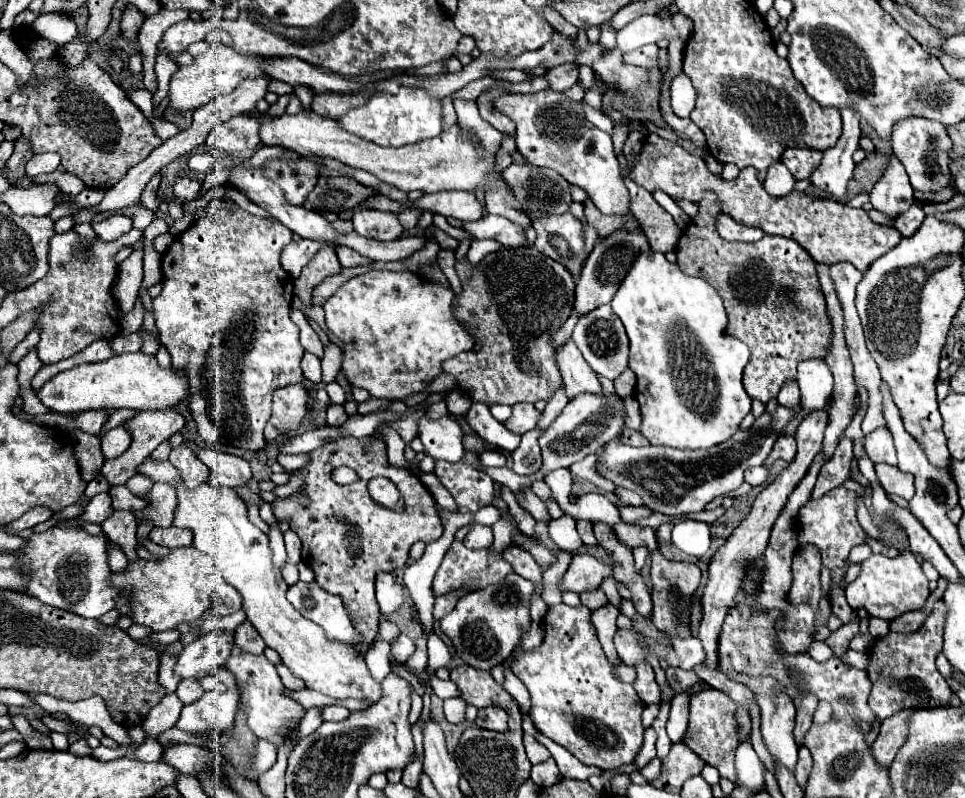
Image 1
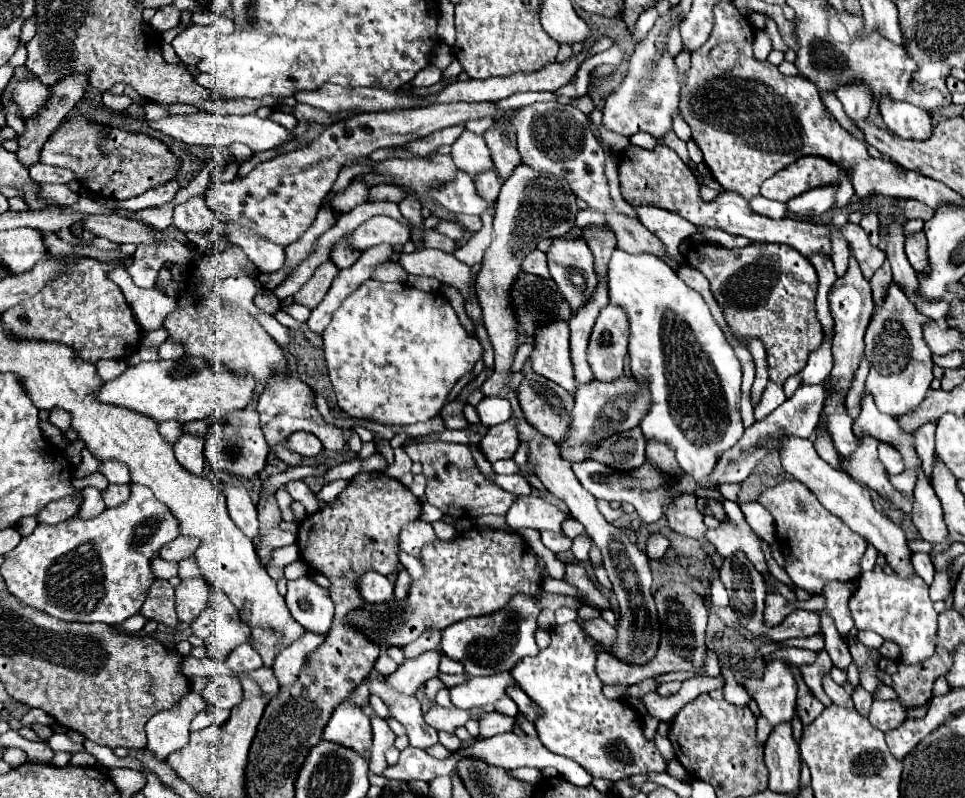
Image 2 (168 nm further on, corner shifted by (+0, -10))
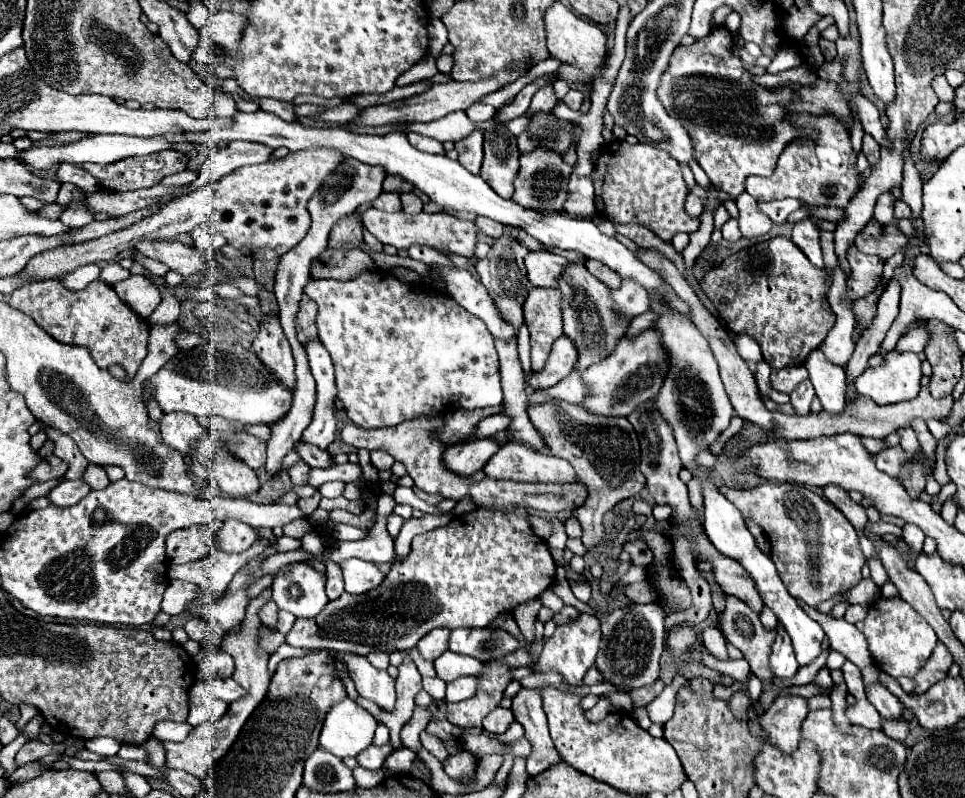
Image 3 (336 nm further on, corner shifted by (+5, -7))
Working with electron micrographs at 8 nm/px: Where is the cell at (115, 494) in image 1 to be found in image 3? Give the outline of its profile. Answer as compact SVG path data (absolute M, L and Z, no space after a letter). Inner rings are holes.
M89 463L83 479L89 483L91 491L99 491L99 489L105 489L109 485L109 479L107 479L105 471L99 465L95 465L95 463Z

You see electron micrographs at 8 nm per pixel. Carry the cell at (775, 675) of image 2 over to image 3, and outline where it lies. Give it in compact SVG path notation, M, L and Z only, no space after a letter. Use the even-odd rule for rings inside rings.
M781 623L777 625L777 639L775 639L773 649L771 649L769 669L773 671L775 679L781 679L781 681L793 677L797 673L797 669L799 669L795 653L793 653L793 647L791 647L791 639L785 633Z

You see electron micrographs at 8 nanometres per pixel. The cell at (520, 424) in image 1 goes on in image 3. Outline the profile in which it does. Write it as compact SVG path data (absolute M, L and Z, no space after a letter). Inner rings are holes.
M493 437L473 439L473 441L449 445L445 449L443 459L445 459L447 467L453 469L453 473L471 477L473 473L477 473L479 469L485 467L489 457L493 453L497 453L497 449L501 449L501 443L497 439L493 439Z

